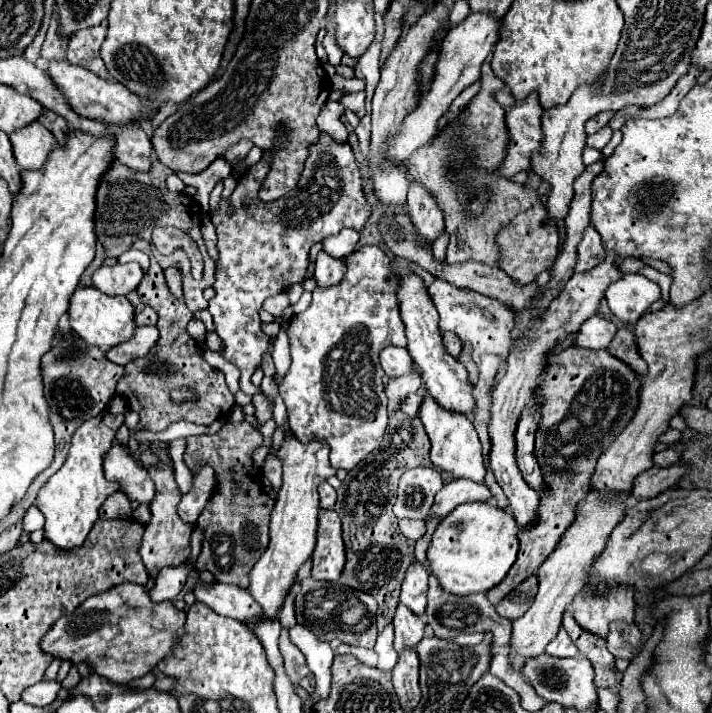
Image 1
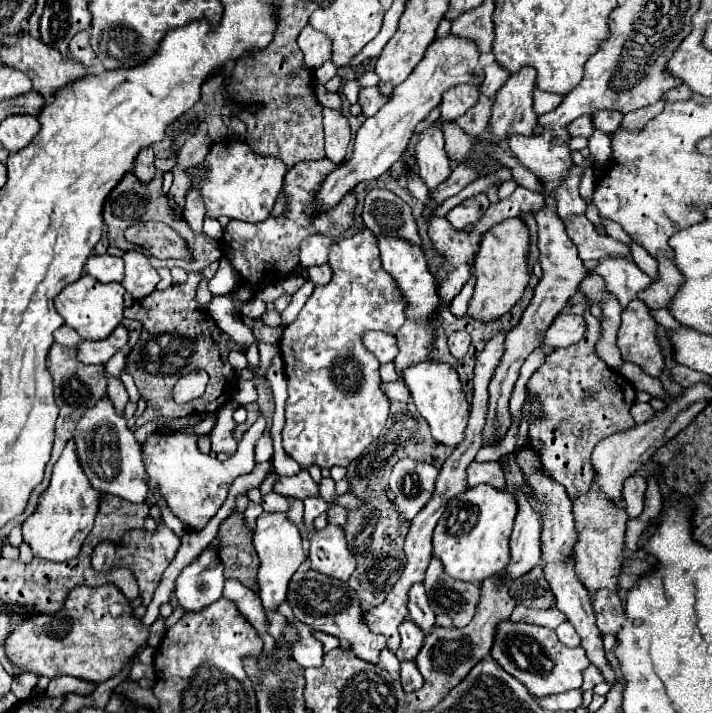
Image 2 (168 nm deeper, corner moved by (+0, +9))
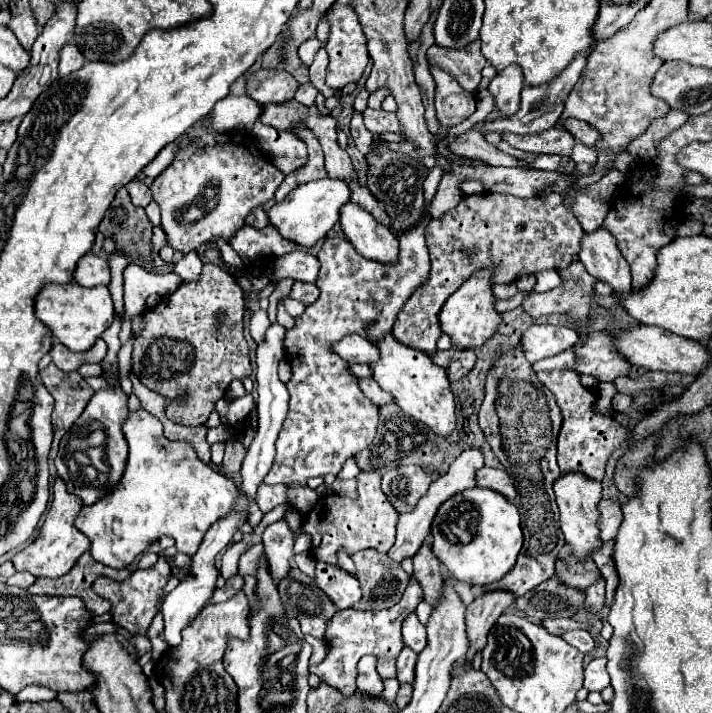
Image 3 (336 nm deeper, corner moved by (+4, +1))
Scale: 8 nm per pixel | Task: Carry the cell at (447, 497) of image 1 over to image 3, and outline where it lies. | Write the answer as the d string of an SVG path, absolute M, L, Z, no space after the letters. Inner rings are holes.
M482 467L480 471L476 471L476 487L486 487L492 491L498 491L500 495L504 495L510 501L516 497L514 481L510 479L510 475L504 469Z

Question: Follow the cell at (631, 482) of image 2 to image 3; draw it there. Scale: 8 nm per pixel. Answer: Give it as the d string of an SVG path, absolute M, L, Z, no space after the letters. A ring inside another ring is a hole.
M602 499L598 507L600 507L600 537L602 541L610 541L616 537L618 527L624 519L622 503L616 499Z

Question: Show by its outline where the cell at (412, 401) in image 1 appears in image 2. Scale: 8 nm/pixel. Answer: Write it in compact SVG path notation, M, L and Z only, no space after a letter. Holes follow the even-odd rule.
M402 381L384 383L384 385L380 385L380 389L384 391L384 395L390 401L410 401L410 393L408 393L408 389L406 389L406 385Z

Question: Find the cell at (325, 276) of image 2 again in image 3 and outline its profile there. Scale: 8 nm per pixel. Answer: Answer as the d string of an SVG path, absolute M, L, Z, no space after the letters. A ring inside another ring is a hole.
M294 281L294 287L292 287L292 291L290 291L290 297L302 301L304 305L310 305L310 303L314 303L314 301L318 299L318 293L320 293L320 289L318 289L314 283Z

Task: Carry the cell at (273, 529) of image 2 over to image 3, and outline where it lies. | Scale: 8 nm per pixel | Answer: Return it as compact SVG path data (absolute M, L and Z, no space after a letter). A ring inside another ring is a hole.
M282 519L278 523L268 525L262 535L262 543L268 561L268 571L274 579L274 585L278 585L290 573L294 557L294 535L288 523Z

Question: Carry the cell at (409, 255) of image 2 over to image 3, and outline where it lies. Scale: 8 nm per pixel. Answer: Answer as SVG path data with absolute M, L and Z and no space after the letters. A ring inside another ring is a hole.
M352 201L340 209L340 225L362 257L386 265L398 261L398 237Z

